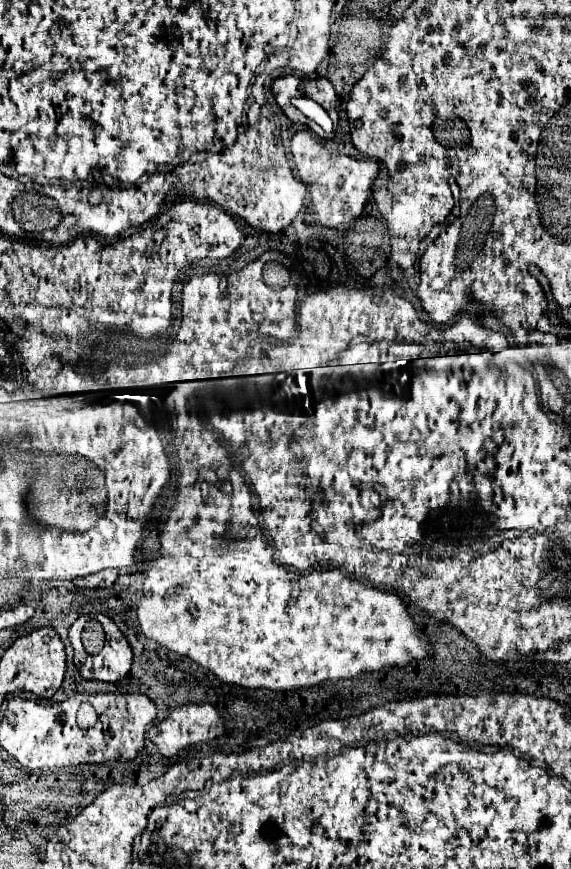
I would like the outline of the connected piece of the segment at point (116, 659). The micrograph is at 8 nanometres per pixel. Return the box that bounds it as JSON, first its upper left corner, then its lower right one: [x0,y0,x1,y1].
[75,613,133,683]

